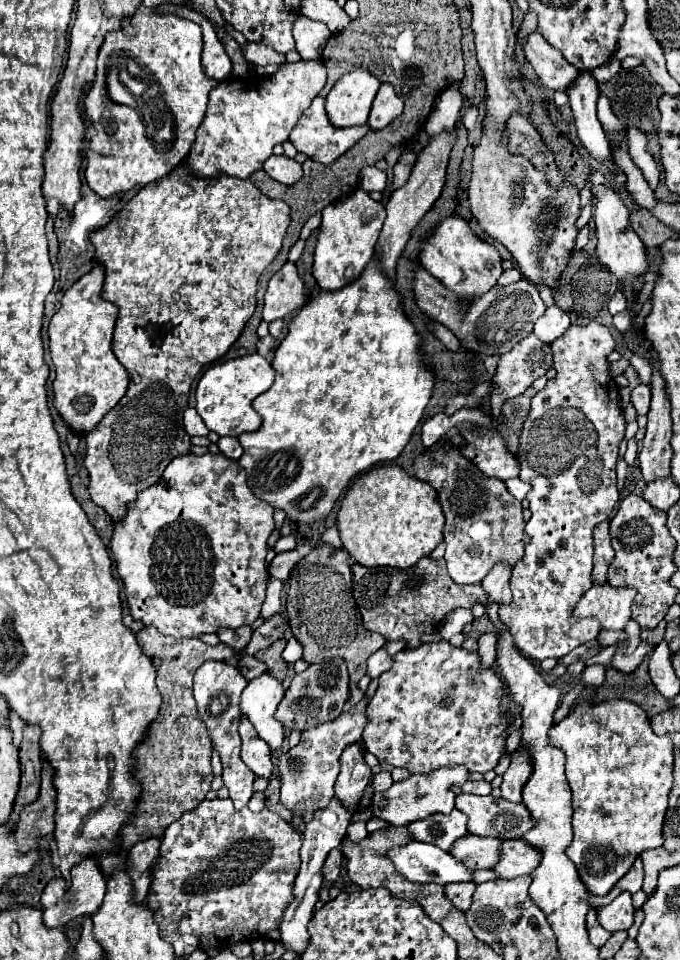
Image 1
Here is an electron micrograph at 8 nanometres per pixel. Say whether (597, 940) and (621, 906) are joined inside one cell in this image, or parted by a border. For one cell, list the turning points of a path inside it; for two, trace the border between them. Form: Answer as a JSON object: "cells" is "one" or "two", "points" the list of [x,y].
{"cells":"two","points":[[596,907],[596,917],[599,921],[599,924],[601,924],[601,926],[603,926],[605,930],[608,930],[612,933]]}

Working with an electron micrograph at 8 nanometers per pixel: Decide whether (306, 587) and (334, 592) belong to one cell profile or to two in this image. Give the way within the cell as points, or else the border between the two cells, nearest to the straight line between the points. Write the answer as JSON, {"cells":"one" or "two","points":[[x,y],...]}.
{"cells":"one","points":[[320,591]]}

